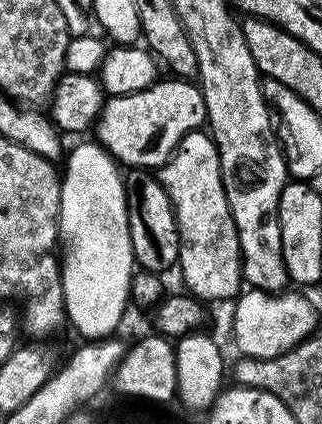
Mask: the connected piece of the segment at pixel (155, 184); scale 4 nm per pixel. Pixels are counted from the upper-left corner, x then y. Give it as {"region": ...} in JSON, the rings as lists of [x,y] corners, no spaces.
{"region":[[[131,168],[124,173],[124,184],[129,204],[131,250],[134,261],[144,271],[165,274],[181,259],[181,239],[177,215],[167,190],[160,179],[148,168]]]}

